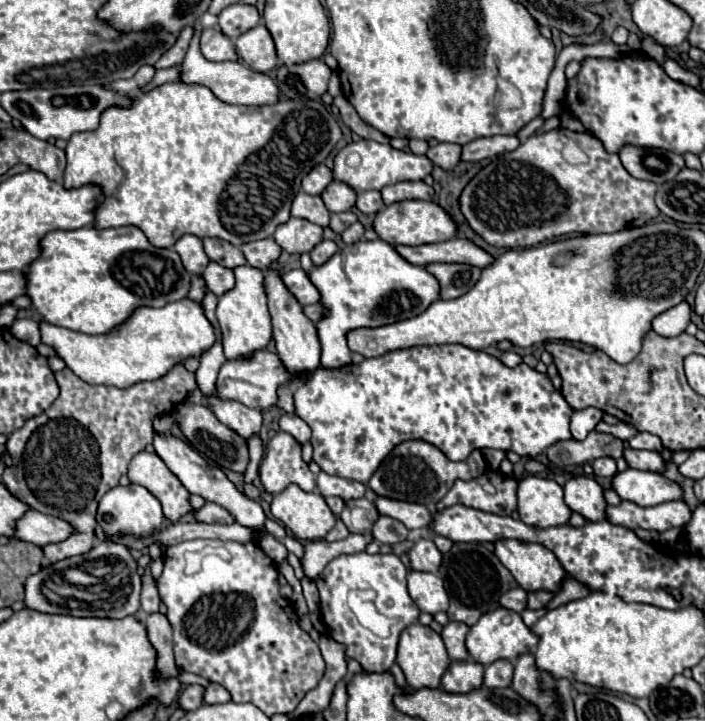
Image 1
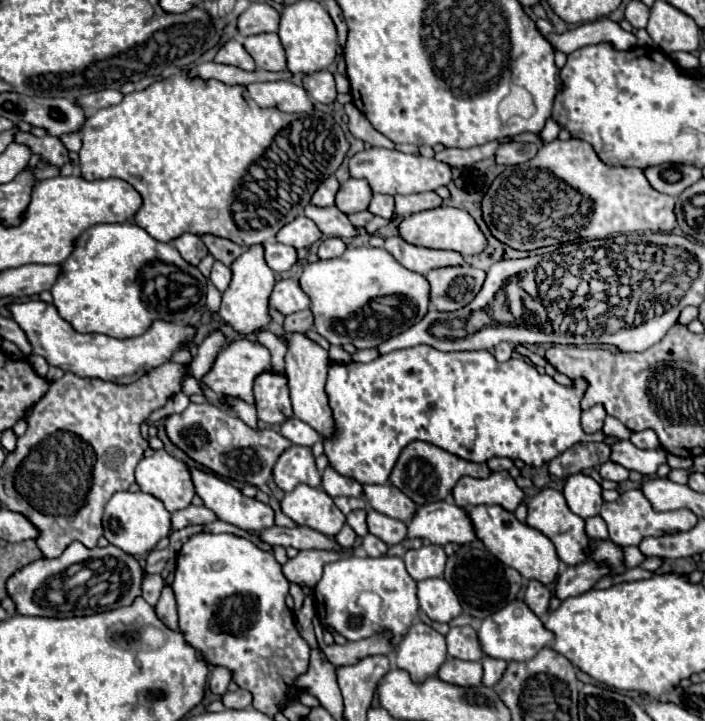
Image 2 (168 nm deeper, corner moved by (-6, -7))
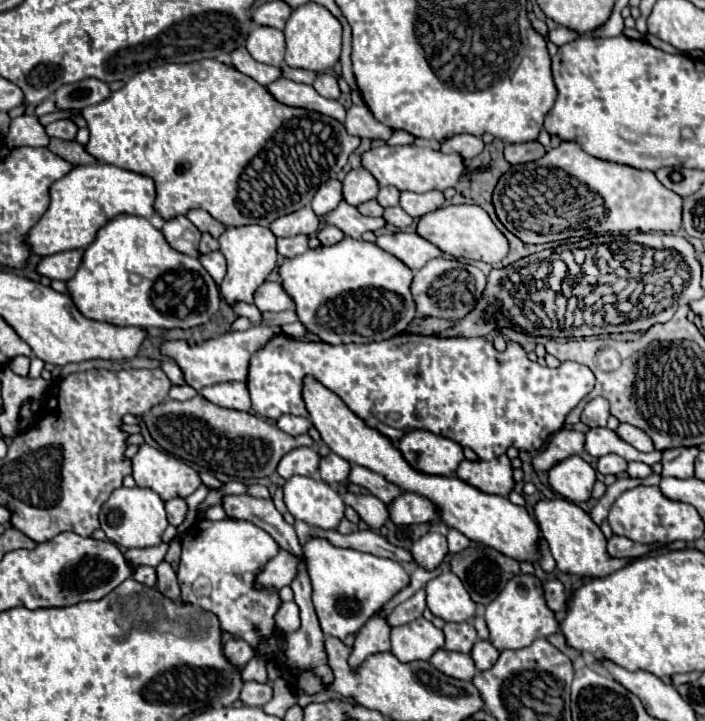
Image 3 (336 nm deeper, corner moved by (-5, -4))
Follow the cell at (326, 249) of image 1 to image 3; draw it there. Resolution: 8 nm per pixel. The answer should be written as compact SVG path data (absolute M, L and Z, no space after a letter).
M326 225L324 229L318 231L318 239L322 245L336 245L338 241L344 239L344 233L338 229L338 227L332 227L332 225Z

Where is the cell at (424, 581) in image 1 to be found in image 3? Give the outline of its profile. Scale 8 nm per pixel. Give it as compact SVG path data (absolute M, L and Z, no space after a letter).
M442 571L426 583L426 603L432 615L444 621L468 621L476 615L476 605L466 587L450 571Z

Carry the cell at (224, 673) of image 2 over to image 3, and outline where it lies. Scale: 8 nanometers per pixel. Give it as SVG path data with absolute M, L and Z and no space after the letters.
M230 639L224 645L224 657L236 667L236 669L244 669L246 663L254 657L254 649L242 641L242 639Z

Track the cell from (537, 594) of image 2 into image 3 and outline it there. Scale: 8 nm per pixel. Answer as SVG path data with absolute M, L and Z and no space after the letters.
M550 579L550 581L542 583L542 589L544 589L546 605L560 617L564 613L564 603L566 603L564 585L560 581L556 581L556 579Z

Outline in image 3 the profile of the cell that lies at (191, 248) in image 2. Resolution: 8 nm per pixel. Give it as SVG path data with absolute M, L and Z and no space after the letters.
M184 215L166 221L162 227L162 233L172 249L190 257L198 257L200 231Z

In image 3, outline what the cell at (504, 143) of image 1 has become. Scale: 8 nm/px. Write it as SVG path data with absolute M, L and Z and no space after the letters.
M526 141L526 143L504 143L504 157L508 163L528 163L536 161L546 153L546 149L538 141Z

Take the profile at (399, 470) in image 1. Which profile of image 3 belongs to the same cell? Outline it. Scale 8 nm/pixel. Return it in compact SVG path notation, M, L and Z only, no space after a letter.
M422 429L406 433L400 439L398 449L412 469L426 475L452 477L464 461L464 453L458 443Z

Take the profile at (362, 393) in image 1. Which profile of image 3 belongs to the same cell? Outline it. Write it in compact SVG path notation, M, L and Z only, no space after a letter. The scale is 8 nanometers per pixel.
M402 333L394 335L388 341L380 341L380 343L368 343L368 345L328 345L328 343L302 343L302 341L292 341L286 335L276 335L272 337L258 353L254 353L254 357L250 359L250 373L248 373L248 391L252 397L252 409L256 415L260 417L268 417L268 419L278 419L282 413L284 415L302 415L306 417L306 409L302 403L302 375L306 373L314 373L314 377L328 387L330 391L334 391L344 403L346 407L356 415L362 417L362 421L366 421L366 425L370 425L372 429L378 429L384 437L390 437L392 443L398 443L406 433L410 433L412 429L426 429L432 431L436 435L442 435L446 439L456 441L462 447L470 447L482 461L492 461L498 455L504 455L508 451L508 447L516 447L518 451L536 451L540 449L548 437L552 437L554 433L558 433L558 429L564 429L566 425L566 415L594 389L594 373L590 373L590 369L582 363L574 363L574 361L566 361L562 363L558 369L550 369L550 367L542 367L534 361L528 359L526 351L518 345L518 343L508 343L506 351L496 351L494 345L484 339L484 337L474 337L474 339L464 339L464 337L452 337L452 339L438 339L438 337L422 337L422 335L414 335L414 333Z

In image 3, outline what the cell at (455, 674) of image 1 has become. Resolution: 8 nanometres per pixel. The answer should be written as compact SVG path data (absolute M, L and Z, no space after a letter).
M438 649L430 663L446 673L448 677L454 677L454 679L466 679L466 681L472 681L474 675L476 675L476 667L474 667L474 661L470 655L466 653L456 653L456 651L446 651L446 649Z

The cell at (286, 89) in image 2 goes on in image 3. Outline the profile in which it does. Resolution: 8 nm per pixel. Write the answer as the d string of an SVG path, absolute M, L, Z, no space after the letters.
M276 79L274 83L270 83L268 87L268 93L288 105L288 107L302 107L302 109L310 109L310 111L316 111L316 113L322 113L322 115L328 115L328 117L334 117L336 121L344 121L346 117L346 109L338 103L338 101L332 101L332 99L326 99L326 97L320 97L312 85L306 85L306 83L296 83L296 81L290 81L290 79Z

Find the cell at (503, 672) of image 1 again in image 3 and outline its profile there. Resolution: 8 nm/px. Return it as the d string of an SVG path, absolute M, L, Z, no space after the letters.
M478 641L472 649L472 659L476 663L476 669L478 671L486 671L490 669L490 665L494 665L494 661L498 661L498 649L492 647L488 641Z

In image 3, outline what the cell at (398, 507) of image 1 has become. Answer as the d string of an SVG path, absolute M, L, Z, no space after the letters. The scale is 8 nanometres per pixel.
M360 465L352 467L348 481L354 483L354 485L360 485L364 489L368 489L374 497L378 497L386 505L390 505L390 501L394 501L394 497L400 497L404 493L398 485L386 481L382 475L374 473L374 471L366 469L366 467L360 467Z

